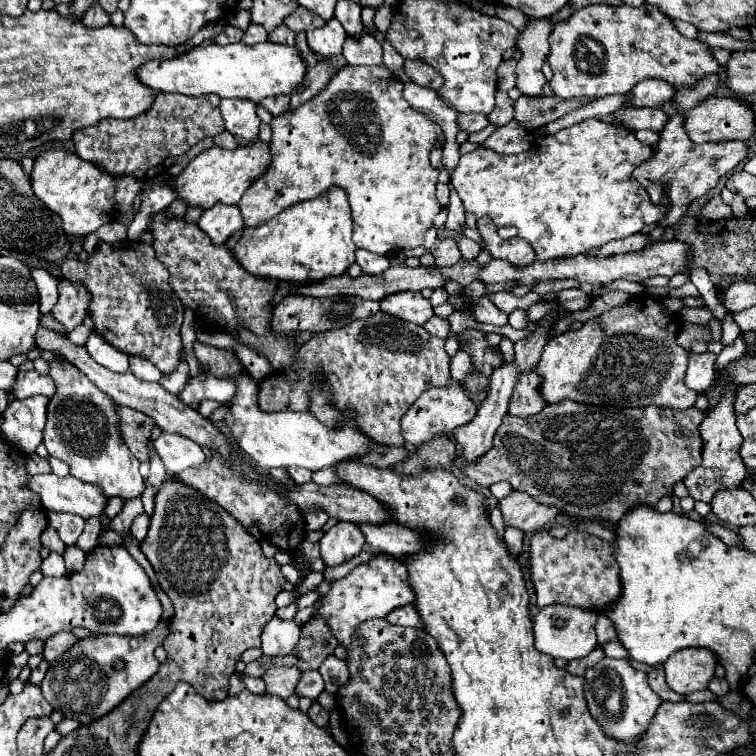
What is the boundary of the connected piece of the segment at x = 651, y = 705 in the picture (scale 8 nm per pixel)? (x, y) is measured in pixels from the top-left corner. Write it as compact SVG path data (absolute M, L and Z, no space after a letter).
M602 658L596 666L588 668L584 676L584 696L592 718L604 728L604 734L626 746L636 746L642 740L642 734L662 704L662 698L648 686L646 674L634 670L624 658Z

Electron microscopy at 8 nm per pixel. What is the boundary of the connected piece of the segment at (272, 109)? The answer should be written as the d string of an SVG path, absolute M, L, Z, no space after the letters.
M270 96L268 100L262 100L260 104L272 114L272 116L280 116L288 110L288 102L290 102L290 96Z

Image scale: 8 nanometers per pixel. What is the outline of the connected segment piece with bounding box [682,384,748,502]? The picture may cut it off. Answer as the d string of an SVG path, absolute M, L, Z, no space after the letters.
M726 384L724 386L724 396L718 402L716 408L712 408L706 418L702 420L698 432L702 438L702 462L696 470L692 470L682 482L688 488L688 494L694 500L710 502L712 496L720 490L734 490L740 488L742 480L748 478L748 470L744 468L744 462L740 460L740 446L742 446L742 436L736 430L736 414L734 414L734 394L736 386Z

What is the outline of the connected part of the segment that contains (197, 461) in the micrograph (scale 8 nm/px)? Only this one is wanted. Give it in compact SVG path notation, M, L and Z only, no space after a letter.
M162 432L156 440L154 440L154 448L166 468L168 474L178 474L184 468L190 466L200 466L206 460L206 454L202 452L202 448L192 442L186 436L180 434L170 434L170 432Z

